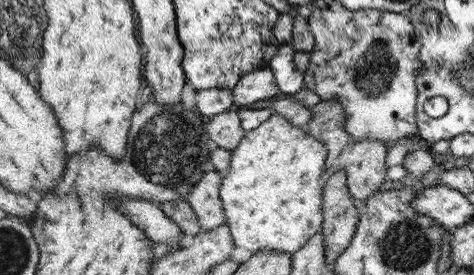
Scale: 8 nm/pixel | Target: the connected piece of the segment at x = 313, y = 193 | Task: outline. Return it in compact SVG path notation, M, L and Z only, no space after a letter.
M271 115L259 126L243 133L243 137L229 151L229 167L221 175L219 195L224 211L224 223L230 229L233 247L241 247L253 255L257 251L281 251L293 254L322 224L322 192L326 172L325 145L305 133L303 127L289 125L285 118Z

